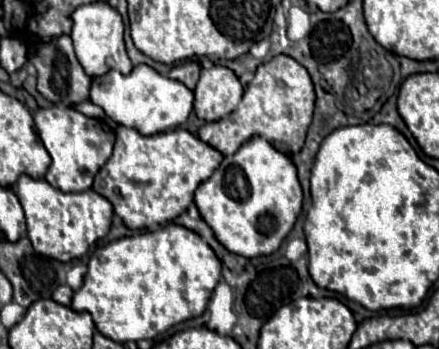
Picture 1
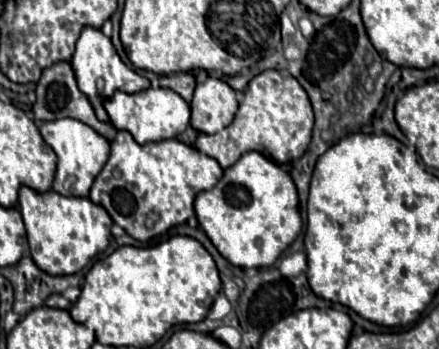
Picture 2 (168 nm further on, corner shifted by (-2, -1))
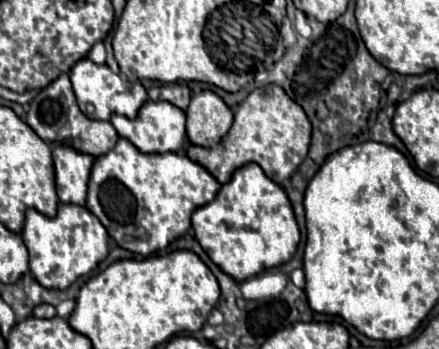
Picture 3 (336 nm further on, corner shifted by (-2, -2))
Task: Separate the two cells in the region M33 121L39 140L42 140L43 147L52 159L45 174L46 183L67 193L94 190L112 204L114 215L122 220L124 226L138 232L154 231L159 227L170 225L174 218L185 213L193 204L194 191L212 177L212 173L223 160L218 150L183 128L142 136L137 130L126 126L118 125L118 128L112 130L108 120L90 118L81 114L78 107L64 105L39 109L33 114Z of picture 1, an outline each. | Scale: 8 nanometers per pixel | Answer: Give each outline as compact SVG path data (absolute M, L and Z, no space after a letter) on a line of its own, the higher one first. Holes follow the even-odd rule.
M53 105L49 108L39 109L33 114L33 121L39 140L42 140L43 147L46 148L52 159L45 174L46 183L50 184L53 188L61 190L61 192L67 193L84 192L84 190L91 189L94 177L96 177L99 168L106 164L114 147L115 130L110 128L108 120L90 118L81 114L78 107Z
M120 125L117 127L113 151L106 164L99 168L91 189L112 204L114 215L116 214L130 230L154 231L159 227L170 225L174 218L181 216L193 204L194 191L212 177L212 173L223 160L222 154L206 142L202 142L196 134L183 128L142 136L132 128Z

